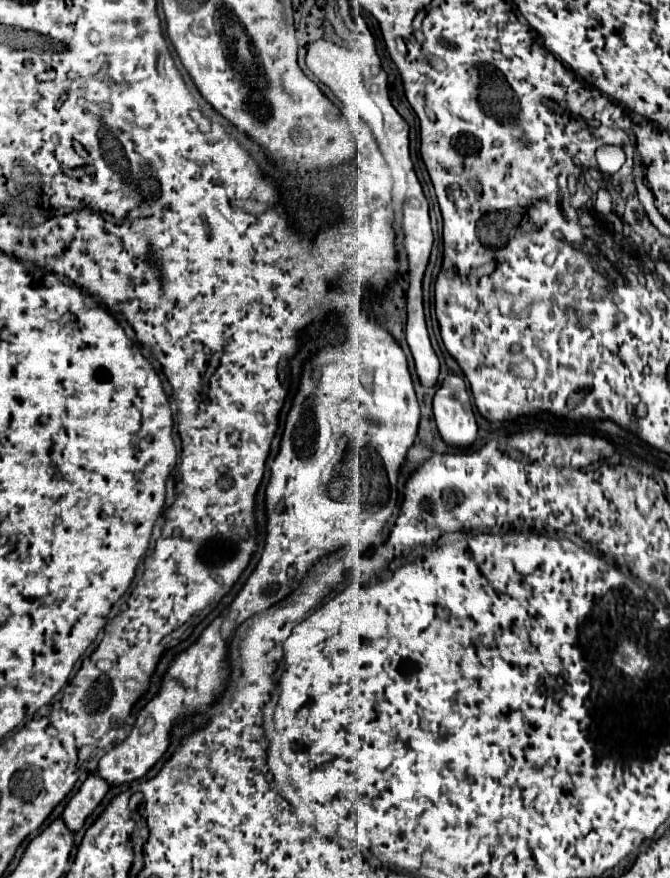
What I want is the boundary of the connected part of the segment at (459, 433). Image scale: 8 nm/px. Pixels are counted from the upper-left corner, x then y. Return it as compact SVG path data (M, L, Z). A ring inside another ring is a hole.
M450 374L444 378L442 386L438 388L438 392L434 394L434 418L436 418L436 426L440 436L454 446L470 446L476 440L476 418L472 412L472 402L466 384L460 376Z

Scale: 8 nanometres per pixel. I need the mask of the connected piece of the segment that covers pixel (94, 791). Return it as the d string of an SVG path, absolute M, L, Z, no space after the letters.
M92 772L80 786L80 790L68 800L66 808L64 808L64 822L70 830L80 830L84 820L96 810L96 806L102 802L102 798L108 792L108 784L104 782L102 776L98 776L98 772Z

